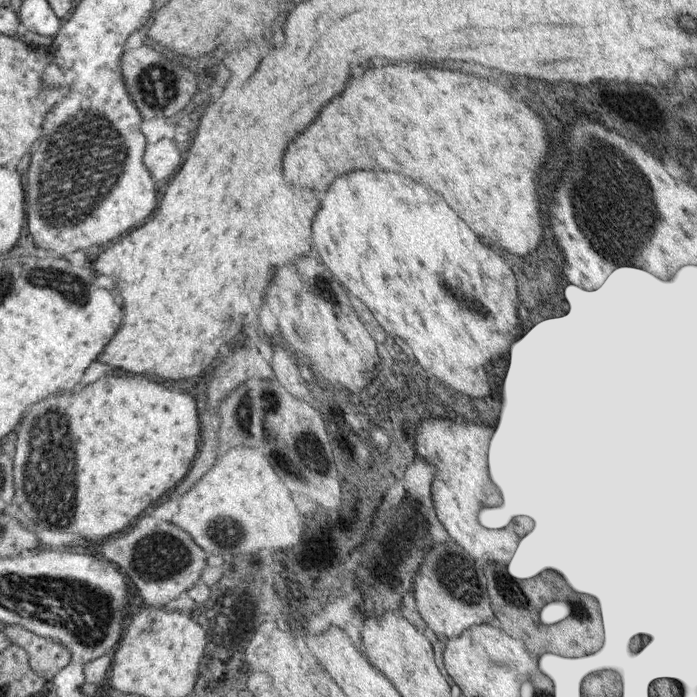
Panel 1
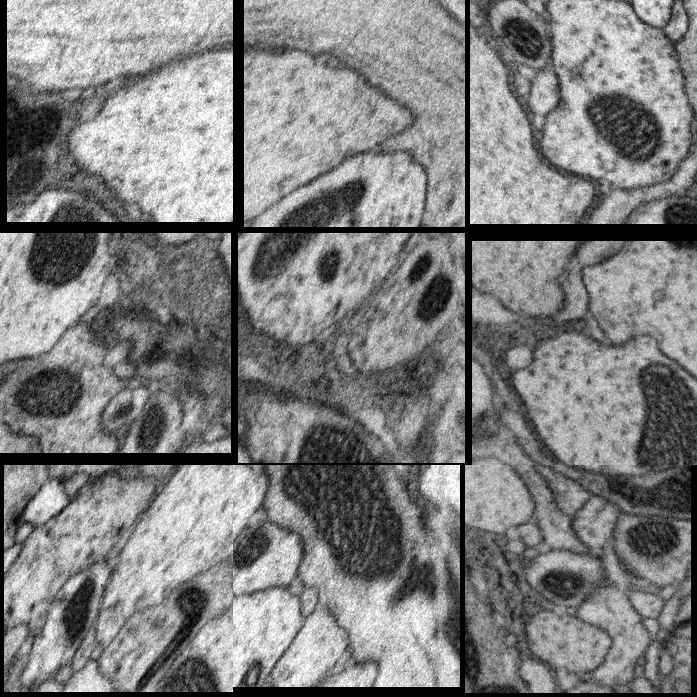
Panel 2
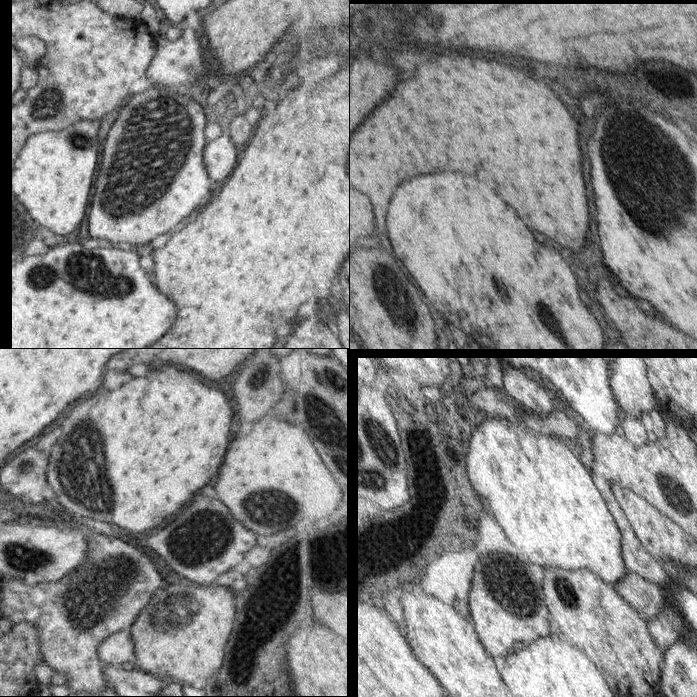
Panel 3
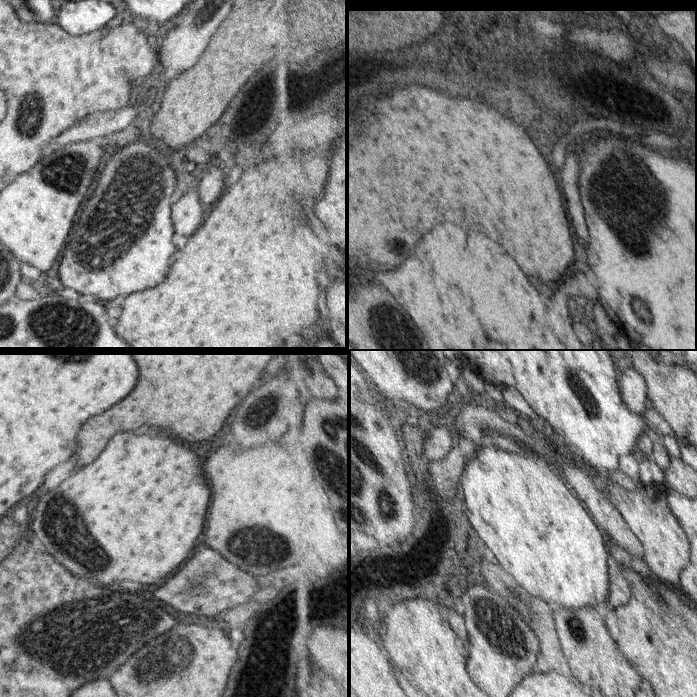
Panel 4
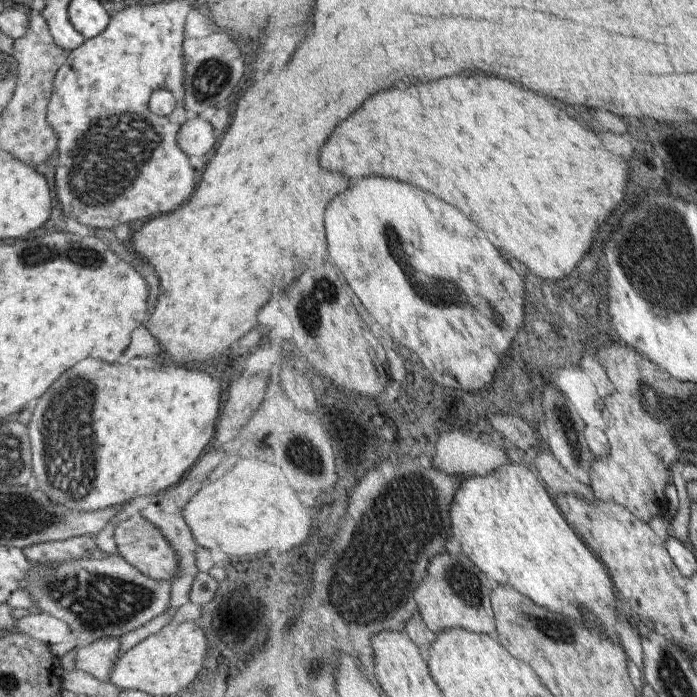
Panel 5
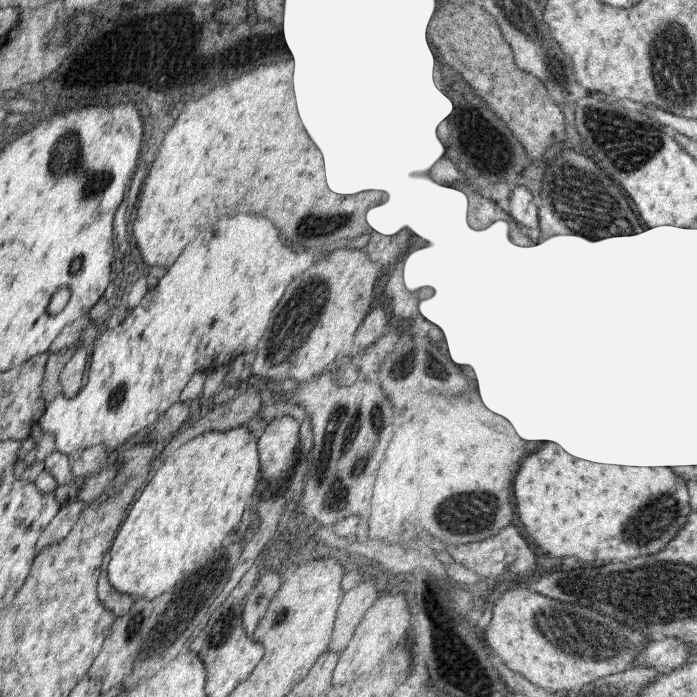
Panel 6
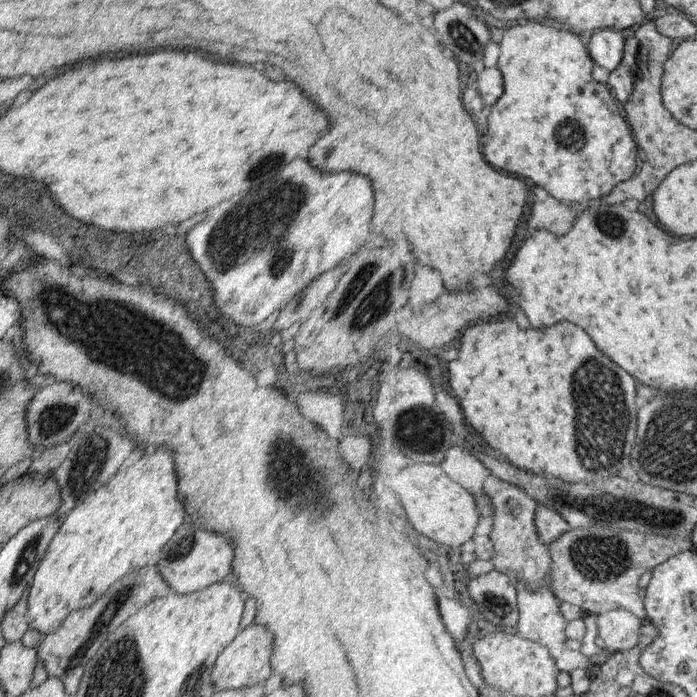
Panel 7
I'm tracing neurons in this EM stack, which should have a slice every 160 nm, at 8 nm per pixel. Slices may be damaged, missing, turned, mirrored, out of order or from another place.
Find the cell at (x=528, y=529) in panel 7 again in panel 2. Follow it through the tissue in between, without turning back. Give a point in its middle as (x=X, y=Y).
(x=569, y=495)

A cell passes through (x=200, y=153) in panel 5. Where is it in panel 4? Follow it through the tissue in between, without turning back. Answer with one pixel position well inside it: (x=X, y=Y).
(x=186, y=215)

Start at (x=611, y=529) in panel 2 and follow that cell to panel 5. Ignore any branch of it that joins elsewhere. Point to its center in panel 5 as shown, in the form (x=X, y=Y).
(x=138, y=541)

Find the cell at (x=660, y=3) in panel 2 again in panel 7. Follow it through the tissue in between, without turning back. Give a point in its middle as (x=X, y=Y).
(x=607, y=47)

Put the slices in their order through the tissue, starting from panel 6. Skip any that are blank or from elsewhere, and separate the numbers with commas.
6, 4, 3, 1, 5, 2, 7

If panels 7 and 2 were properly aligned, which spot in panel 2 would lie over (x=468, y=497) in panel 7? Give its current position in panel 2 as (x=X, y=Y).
(x=527, y=485)

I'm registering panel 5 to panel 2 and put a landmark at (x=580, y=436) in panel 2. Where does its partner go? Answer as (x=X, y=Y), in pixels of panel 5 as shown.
(x=153, y=444)

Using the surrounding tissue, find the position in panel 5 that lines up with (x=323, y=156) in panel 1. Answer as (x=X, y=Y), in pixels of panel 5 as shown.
(x=359, y=163)

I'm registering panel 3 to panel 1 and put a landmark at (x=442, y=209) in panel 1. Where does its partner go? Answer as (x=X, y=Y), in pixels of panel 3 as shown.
(x=496, y=205)

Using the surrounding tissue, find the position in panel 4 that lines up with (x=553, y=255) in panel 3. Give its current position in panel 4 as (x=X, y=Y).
(x=544, y=298)

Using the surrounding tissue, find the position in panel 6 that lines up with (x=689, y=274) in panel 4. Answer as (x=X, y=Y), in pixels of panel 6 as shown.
(x=20, y=258)

